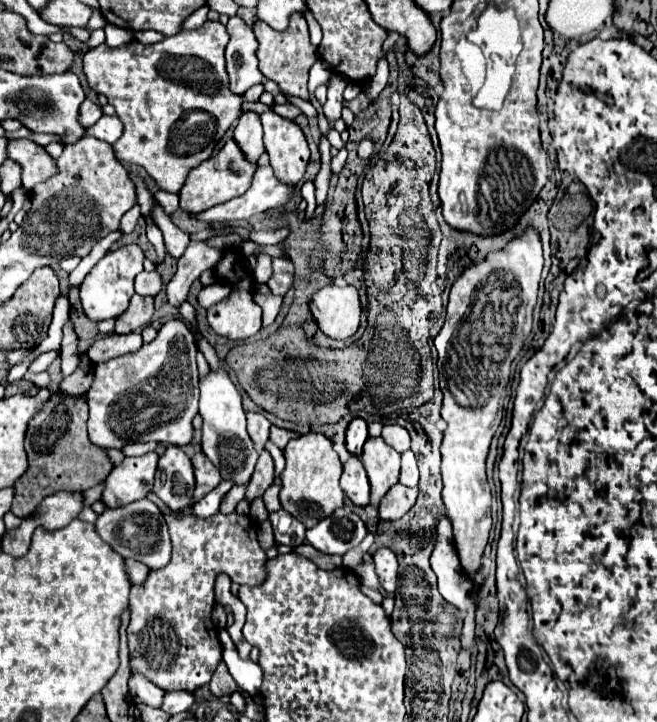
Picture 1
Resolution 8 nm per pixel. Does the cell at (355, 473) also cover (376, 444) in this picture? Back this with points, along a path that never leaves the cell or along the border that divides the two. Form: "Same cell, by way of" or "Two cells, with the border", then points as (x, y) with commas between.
Two cells, with the border (359, 456), (360, 461), (364, 466), (364, 469), (366, 469), (366, 473), (369, 479), (372, 509)

